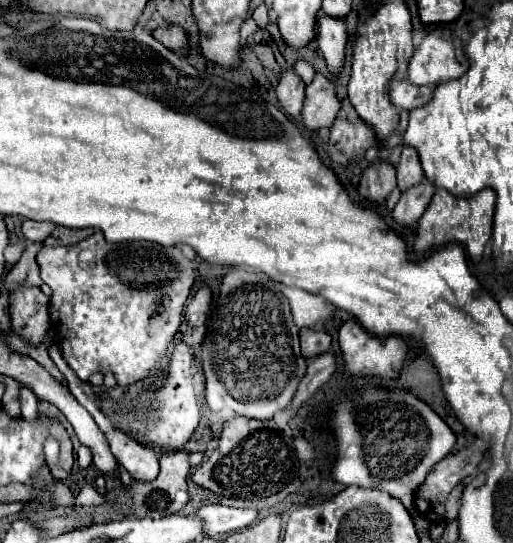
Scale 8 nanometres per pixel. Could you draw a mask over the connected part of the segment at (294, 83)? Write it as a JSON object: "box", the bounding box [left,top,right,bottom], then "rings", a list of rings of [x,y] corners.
{"box":[275,71,305,117],"rings":[[[285,71],[283,73],[283,79],[275,87],[275,93],[277,93],[277,99],[279,99],[281,107],[291,117],[299,117],[301,115],[303,97],[305,97],[305,85],[293,71]]]}

